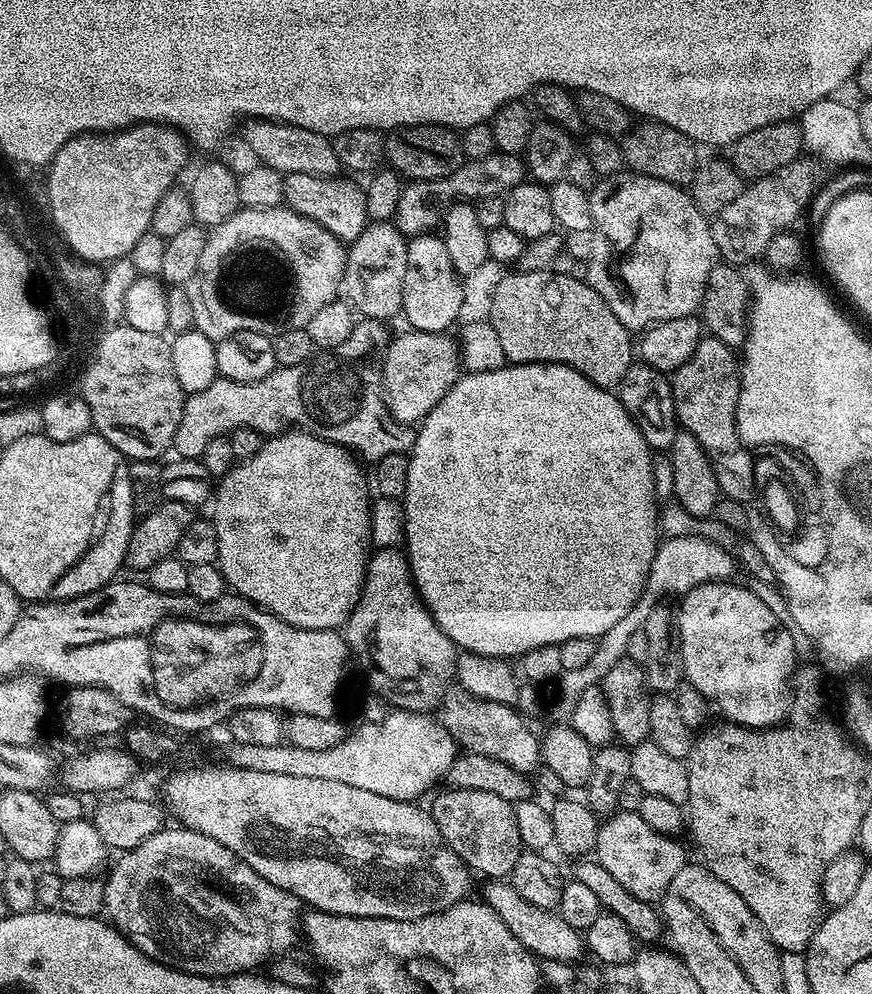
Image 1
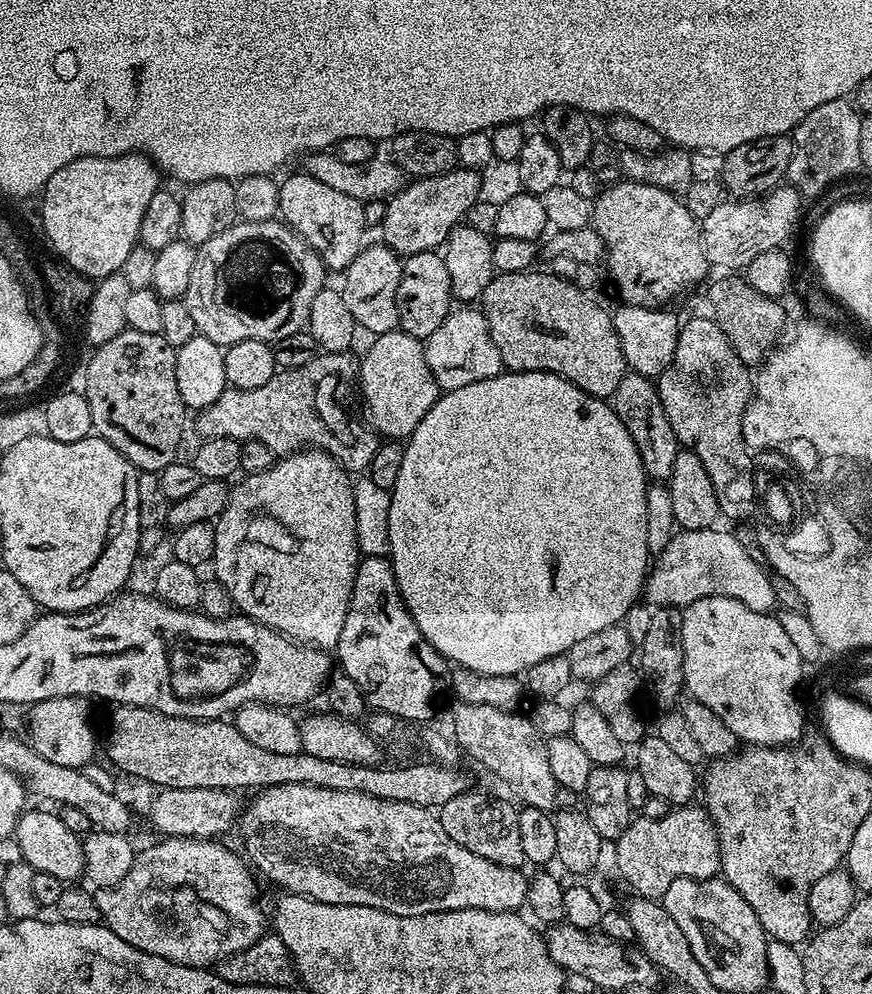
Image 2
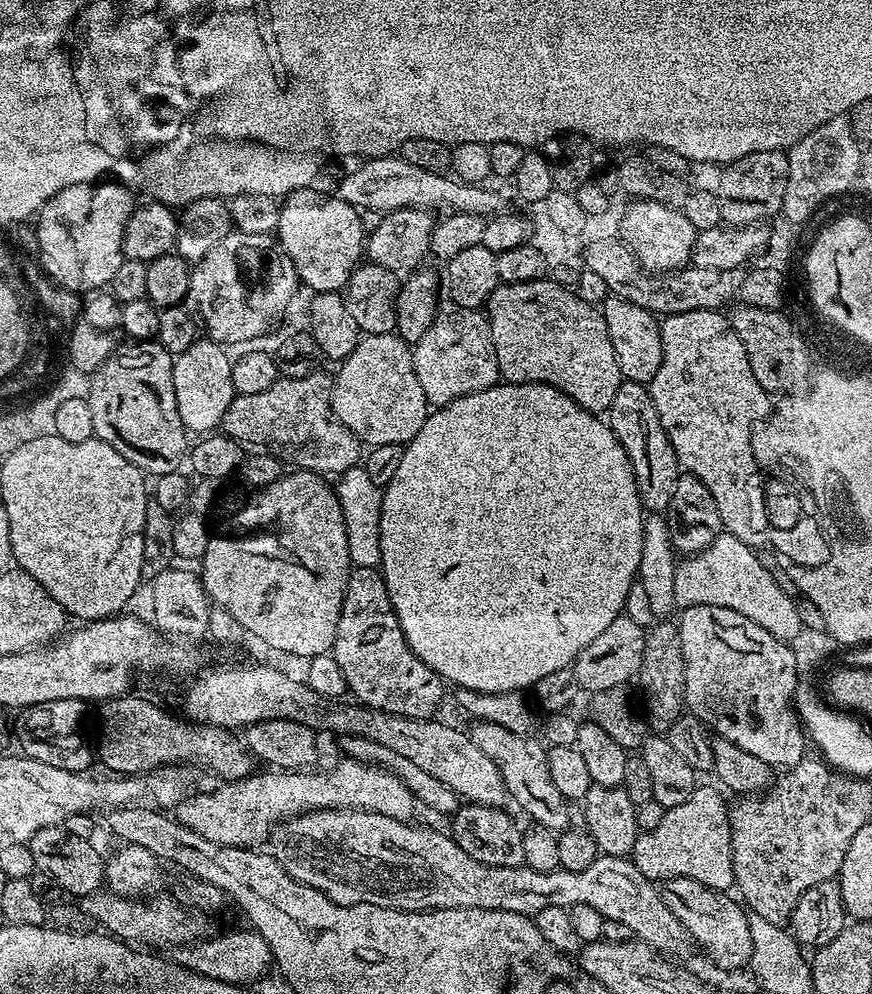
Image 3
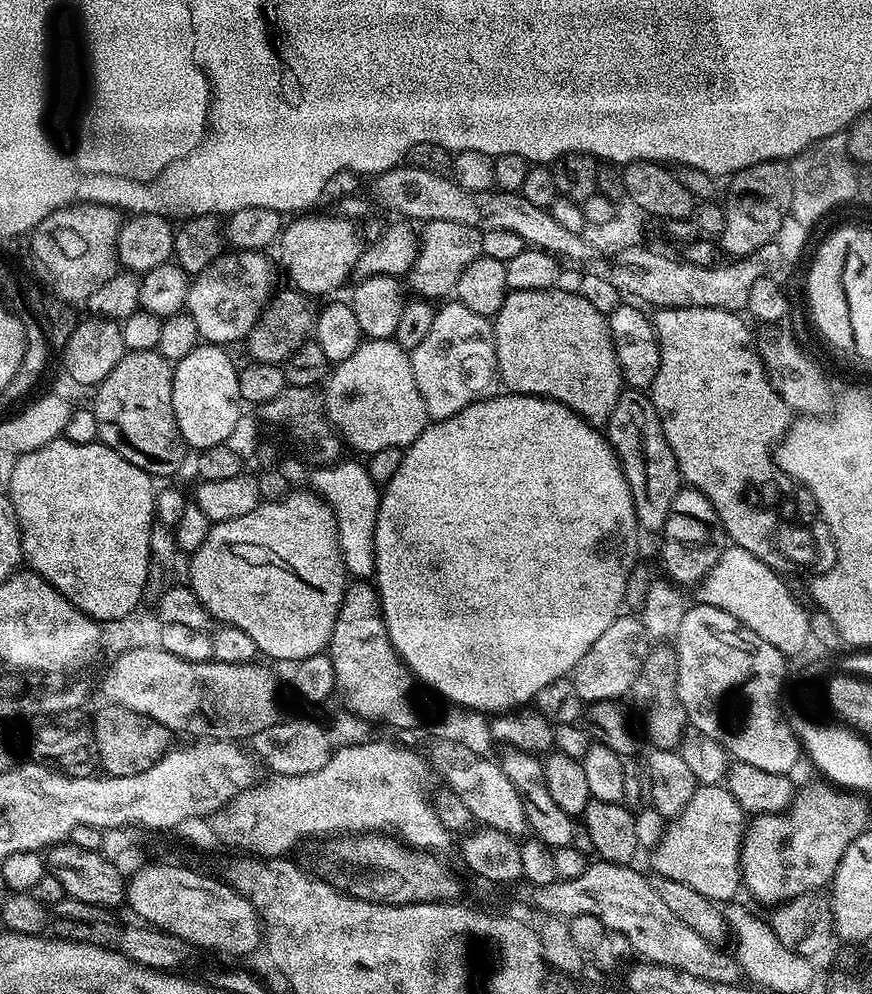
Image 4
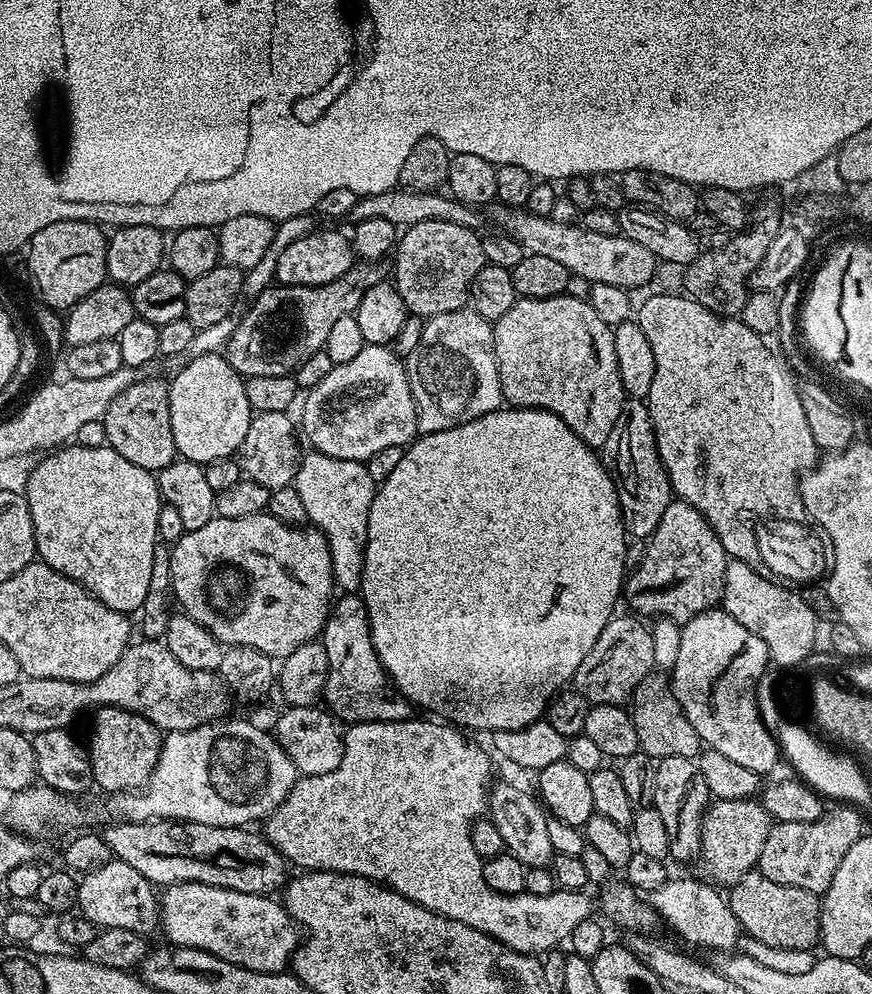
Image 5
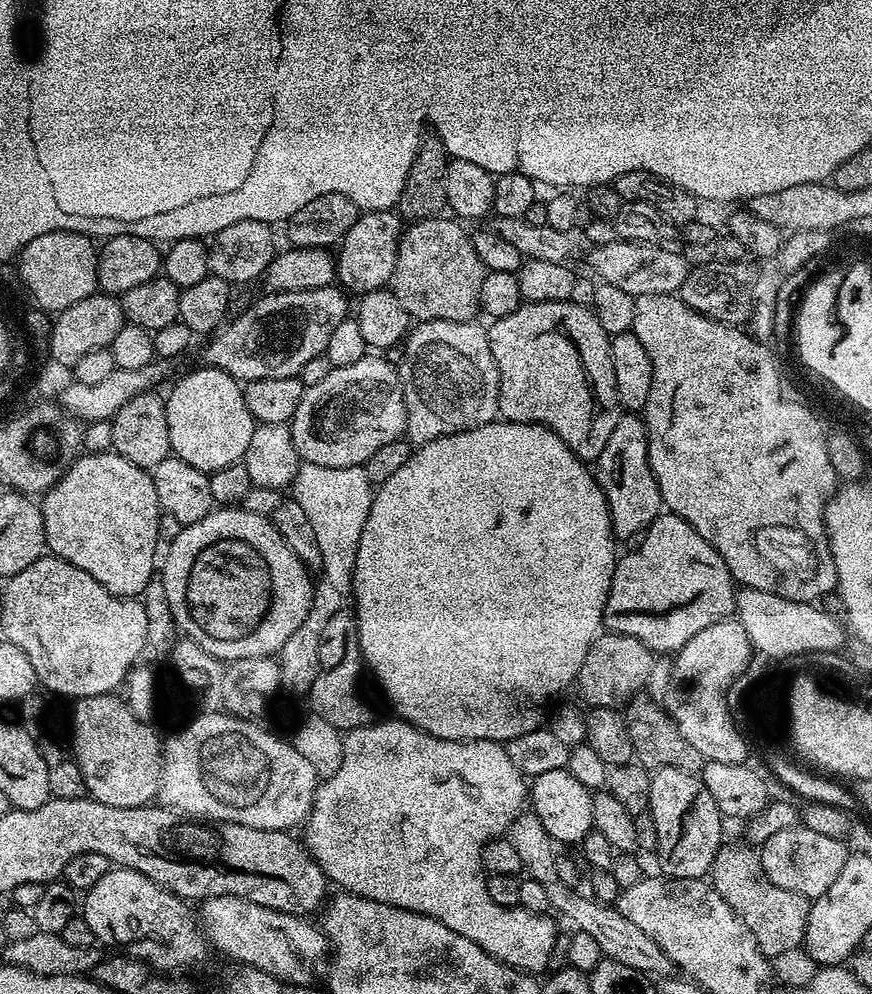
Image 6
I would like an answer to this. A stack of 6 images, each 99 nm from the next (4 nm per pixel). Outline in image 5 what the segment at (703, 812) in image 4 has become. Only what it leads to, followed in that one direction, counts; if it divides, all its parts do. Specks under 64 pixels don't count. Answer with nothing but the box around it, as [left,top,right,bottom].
[698,799,774,885]

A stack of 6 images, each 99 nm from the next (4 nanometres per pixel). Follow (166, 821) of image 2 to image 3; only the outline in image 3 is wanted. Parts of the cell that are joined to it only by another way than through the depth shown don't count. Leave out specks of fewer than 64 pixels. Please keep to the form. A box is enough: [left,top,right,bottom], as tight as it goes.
[175,758,418,849]

